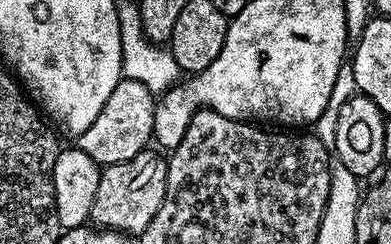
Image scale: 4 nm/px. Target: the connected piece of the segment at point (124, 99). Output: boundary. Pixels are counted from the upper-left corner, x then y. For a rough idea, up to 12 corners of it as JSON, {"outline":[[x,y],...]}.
{"outline":[[121,78],[75,146],[109,167],[152,139],[157,100]]}

